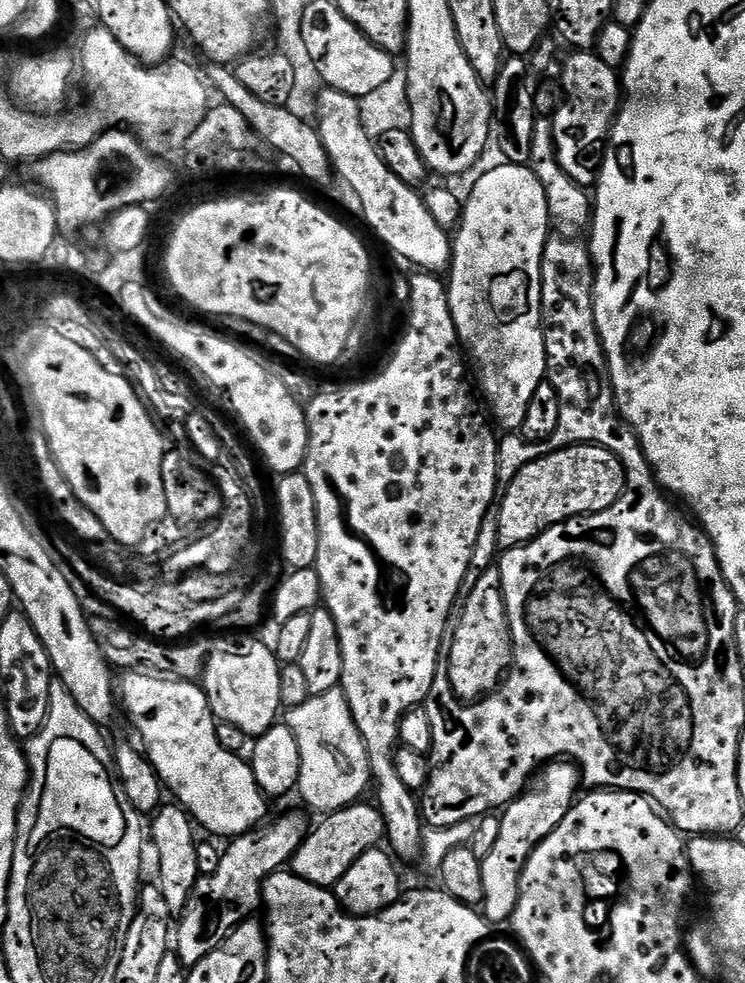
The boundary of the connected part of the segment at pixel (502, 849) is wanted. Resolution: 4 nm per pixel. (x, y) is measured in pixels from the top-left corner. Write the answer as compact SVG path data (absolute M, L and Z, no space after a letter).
M549 762L539 769L534 787L517 796L499 813L502 830L498 834L498 842L490 849L490 854L486 854L486 858L480 861L484 899L482 915L489 924L507 925L511 921L514 906L518 904L522 870L530 854L559 826L562 818L566 818L581 788L580 770L575 763Z

